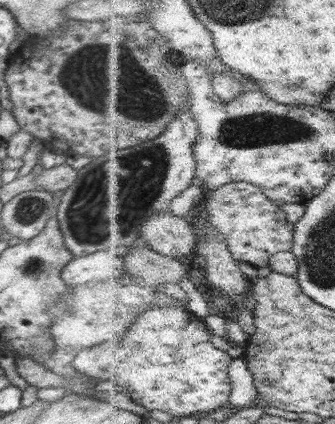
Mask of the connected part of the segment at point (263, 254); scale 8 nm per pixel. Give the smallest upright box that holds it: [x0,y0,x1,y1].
[207,182,296,270]

